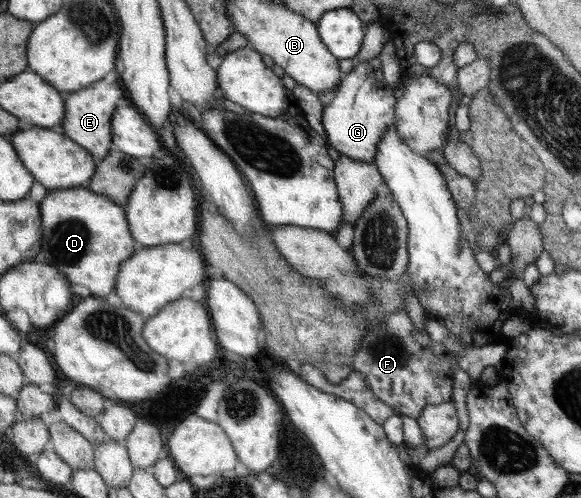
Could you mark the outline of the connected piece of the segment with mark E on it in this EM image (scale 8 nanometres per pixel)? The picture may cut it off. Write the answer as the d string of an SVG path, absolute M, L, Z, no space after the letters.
M98 81L95 85L78 92L70 92L65 95L66 115L58 129L72 138L72 141L84 146L97 161L102 160L103 157L110 155L110 151L114 148L112 117L119 102L125 99L126 95L124 83L120 81L111 85L105 81Z

